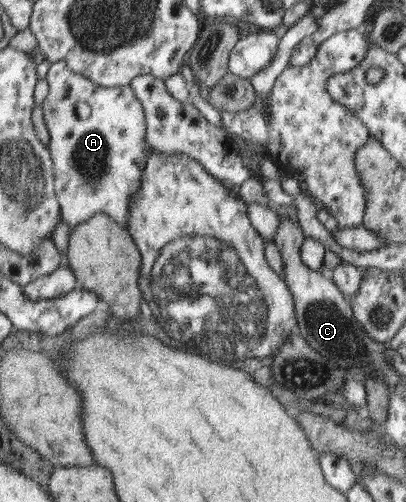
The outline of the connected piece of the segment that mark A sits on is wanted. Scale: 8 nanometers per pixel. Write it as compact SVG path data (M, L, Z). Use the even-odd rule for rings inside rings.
M64 60L51 64L46 80L49 92L41 105L50 131L47 147L54 163L54 188L61 204L62 219L69 230L75 230L79 224L89 222L89 218L93 218L95 214L107 214L109 218L128 228L130 204L139 194L149 156L145 107L130 85L104 88L71 70Z

